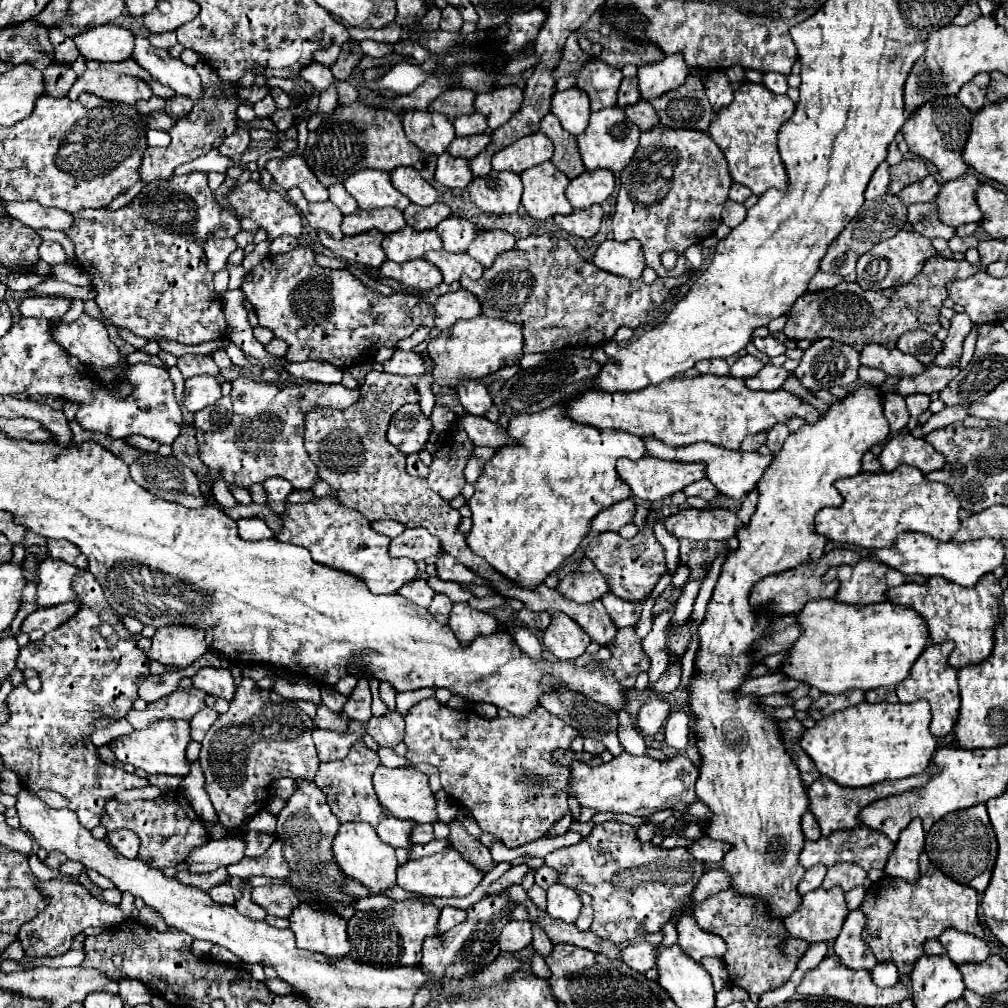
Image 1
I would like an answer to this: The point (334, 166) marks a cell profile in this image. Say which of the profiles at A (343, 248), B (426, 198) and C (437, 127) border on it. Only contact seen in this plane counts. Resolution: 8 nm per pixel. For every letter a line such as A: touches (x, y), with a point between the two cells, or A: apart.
A: apart
B: touches (402, 165)
C: touches (408, 138)

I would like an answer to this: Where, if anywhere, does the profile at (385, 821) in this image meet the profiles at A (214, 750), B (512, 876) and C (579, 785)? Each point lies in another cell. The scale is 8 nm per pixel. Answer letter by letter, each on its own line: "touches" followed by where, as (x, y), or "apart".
A: touches (316, 772)
B: apart
C: apart

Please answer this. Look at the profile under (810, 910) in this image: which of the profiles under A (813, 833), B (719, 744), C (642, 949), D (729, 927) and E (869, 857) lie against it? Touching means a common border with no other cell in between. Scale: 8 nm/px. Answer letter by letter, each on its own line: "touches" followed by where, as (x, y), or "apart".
A: apart
B: touches (793, 909)
C: apart
D: touches (791, 935)
E: apart

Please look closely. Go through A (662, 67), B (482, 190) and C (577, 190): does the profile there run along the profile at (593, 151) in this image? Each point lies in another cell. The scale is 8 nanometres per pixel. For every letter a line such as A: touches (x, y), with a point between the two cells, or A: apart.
A: apart
B: apart
C: touches (599, 168)

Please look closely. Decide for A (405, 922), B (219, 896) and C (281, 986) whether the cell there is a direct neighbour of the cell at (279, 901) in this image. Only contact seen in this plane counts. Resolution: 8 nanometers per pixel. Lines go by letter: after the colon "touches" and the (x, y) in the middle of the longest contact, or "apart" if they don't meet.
A: apart
B: apart
C: apart

